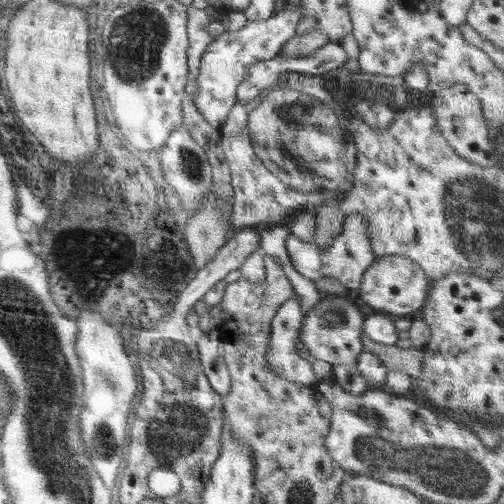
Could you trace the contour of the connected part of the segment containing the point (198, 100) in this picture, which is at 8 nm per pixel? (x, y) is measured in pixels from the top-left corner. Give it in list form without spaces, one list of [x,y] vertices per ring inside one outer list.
[[[302,2],[298,5],[286,4],[286,9],[262,21],[249,22],[236,31],[224,31],[208,45],[200,57],[197,76],[197,93],[193,104],[198,112],[218,130],[227,121],[230,109],[237,102],[238,85],[246,78],[247,70],[259,60],[268,60],[278,54],[282,45],[297,35],[298,21],[302,17]]]

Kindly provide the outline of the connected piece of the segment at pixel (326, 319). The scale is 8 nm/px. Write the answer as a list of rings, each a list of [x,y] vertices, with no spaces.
[[[322,292],[321,299],[305,314],[299,334],[300,344],[314,357],[330,365],[354,365],[363,352],[362,313],[356,303],[345,295],[332,295]]]

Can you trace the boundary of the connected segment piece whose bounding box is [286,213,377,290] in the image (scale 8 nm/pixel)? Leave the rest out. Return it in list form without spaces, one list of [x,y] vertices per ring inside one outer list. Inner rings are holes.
[[[360,213],[351,214],[345,218],[343,231],[328,249],[319,249],[314,241],[304,242],[292,234],[286,239],[286,248],[292,266],[302,276],[313,281],[324,276],[336,278],[348,290],[360,288],[364,273],[377,257],[371,245],[367,220]]]

